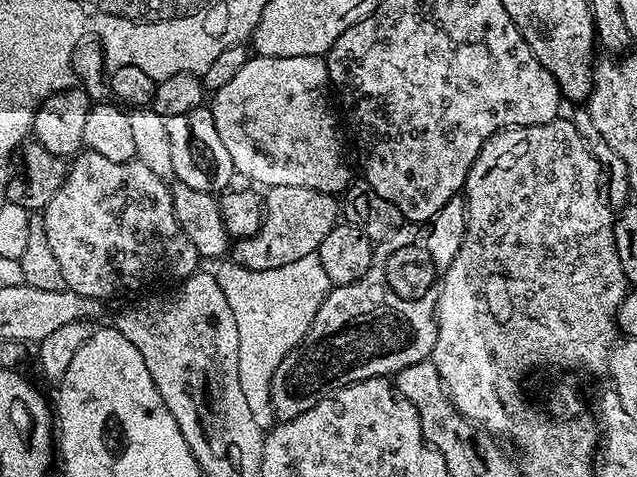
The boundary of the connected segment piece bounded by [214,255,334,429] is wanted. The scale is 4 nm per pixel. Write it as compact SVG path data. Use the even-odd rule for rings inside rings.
M315 255L298 258L298 262L290 262L290 266L278 266L278 270L251 272L248 268L228 266L228 269L215 269L214 275L218 286L222 286L222 294L226 294L226 302L230 302L230 310L234 310L234 322L238 322L238 382L242 382L242 394L250 406L250 414L254 414L254 422L267 429L274 420L270 398L274 370L278 370L282 358L286 358L290 350L303 342L310 322L314 322L314 314L318 314L318 306L322 306L334 286Z

